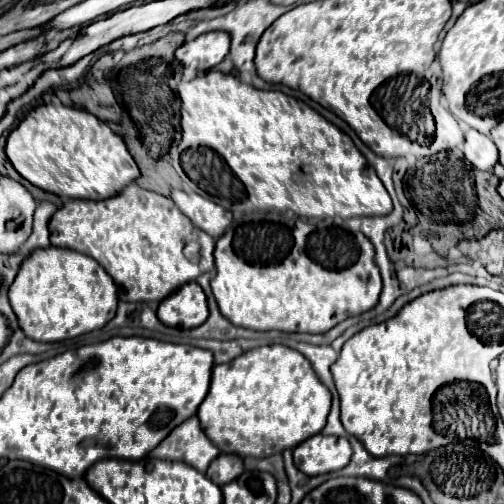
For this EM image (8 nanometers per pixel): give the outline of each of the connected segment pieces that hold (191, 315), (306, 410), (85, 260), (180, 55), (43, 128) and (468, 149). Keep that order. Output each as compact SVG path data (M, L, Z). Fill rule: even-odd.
M188 283L176 289L158 305L158 319L168 327L192 329L208 319L206 295L198 283Z
M264 345L250 349L230 363L214 365L212 381L206 399L198 407L198 419L206 437L224 453L236 453L240 457L270 457L284 449L300 445L308 437L320 433L326 425L330 411L330 391L320 383L312 365L302 353L296 353L284 345Z
M60 247L32 251L20 265L8 299L26 337L42 343L100 329L114 317L118 305L116 285L98 263L88 255Z
M210 31L180 45L176 49L176 59L182 65L190 65L196 61L200 69L210 69L210 67L216 67L226 57L228 49L230 49L228 33Z
M38 105L8 135L6 157L32 185L74 199L108 199L132 183L140 171L120 135L88 111L66 105Z
M474 129L464 135L464 155L480 171L490 171L498 161L498 149L494 141Z

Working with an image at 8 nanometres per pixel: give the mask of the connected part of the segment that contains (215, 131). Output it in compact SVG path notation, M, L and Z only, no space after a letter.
M220 71L200 73L192 81L182 81L178 93L182 99L182 139L176 145L180 147L180 167L200 189L200 195L210 197L220 207L232 213L290 209L296 215L314 219L372 217L392 211L390 195L378 175L368 169L366 157L356 149L352 139L306 103L278 91L260 91Z

